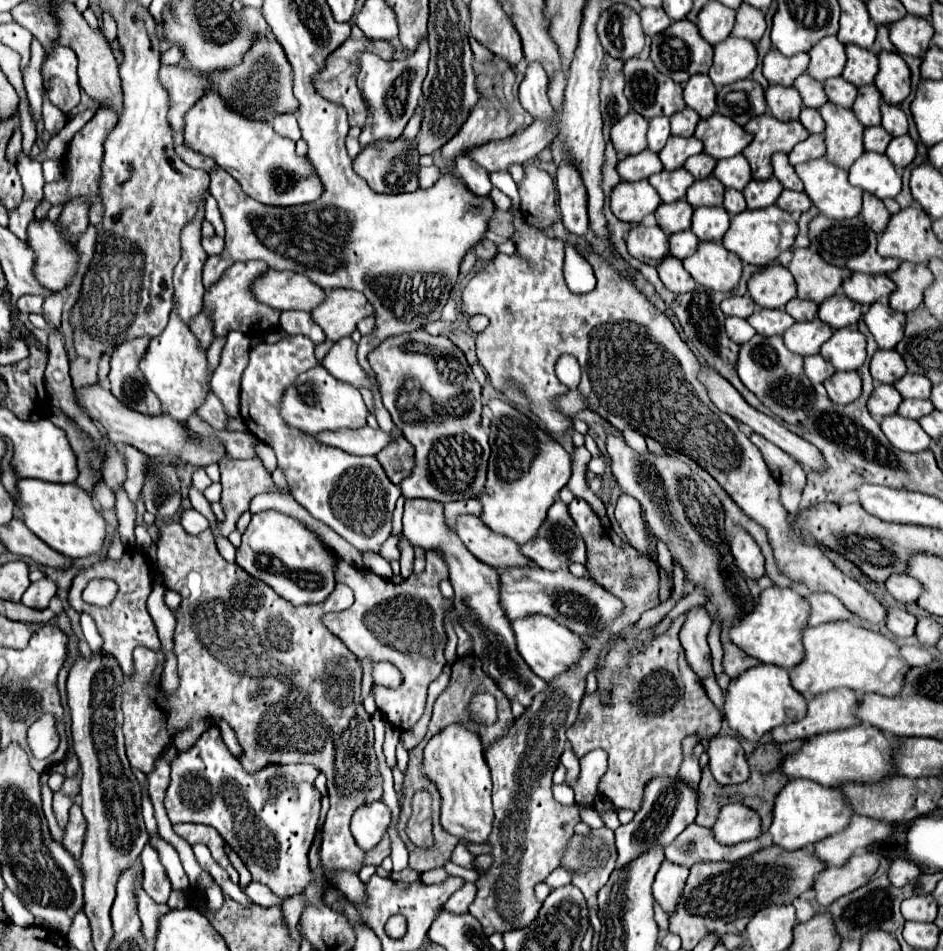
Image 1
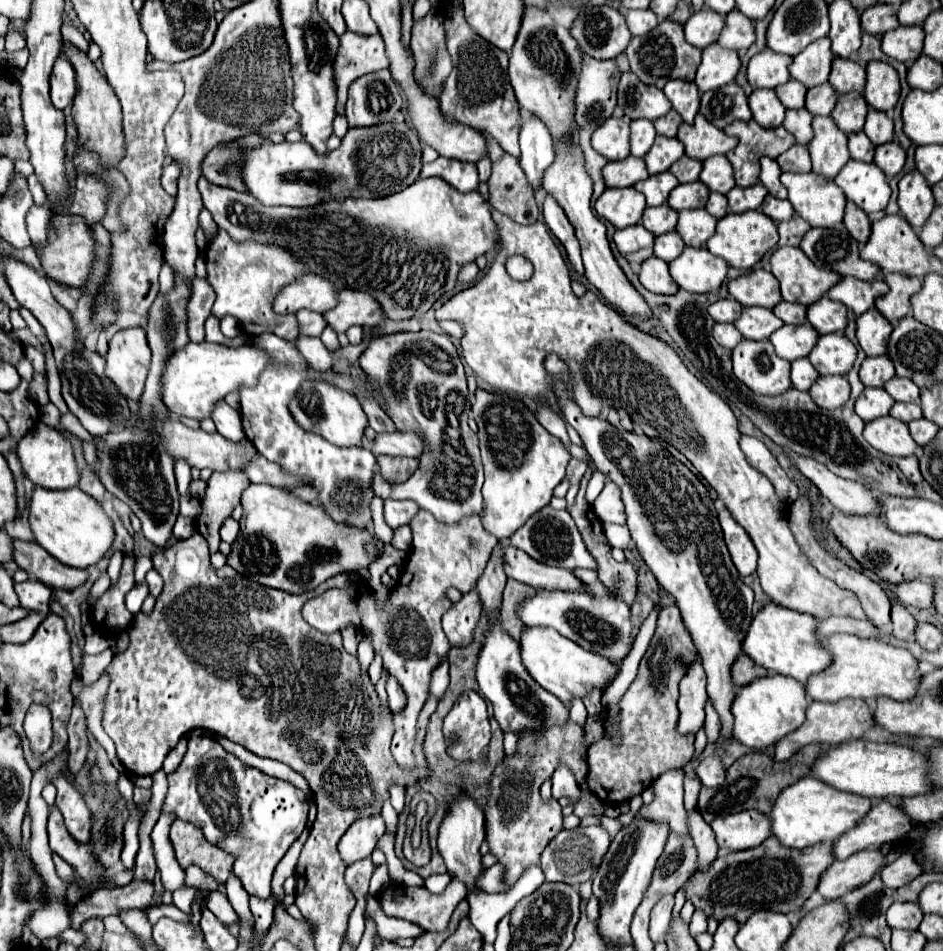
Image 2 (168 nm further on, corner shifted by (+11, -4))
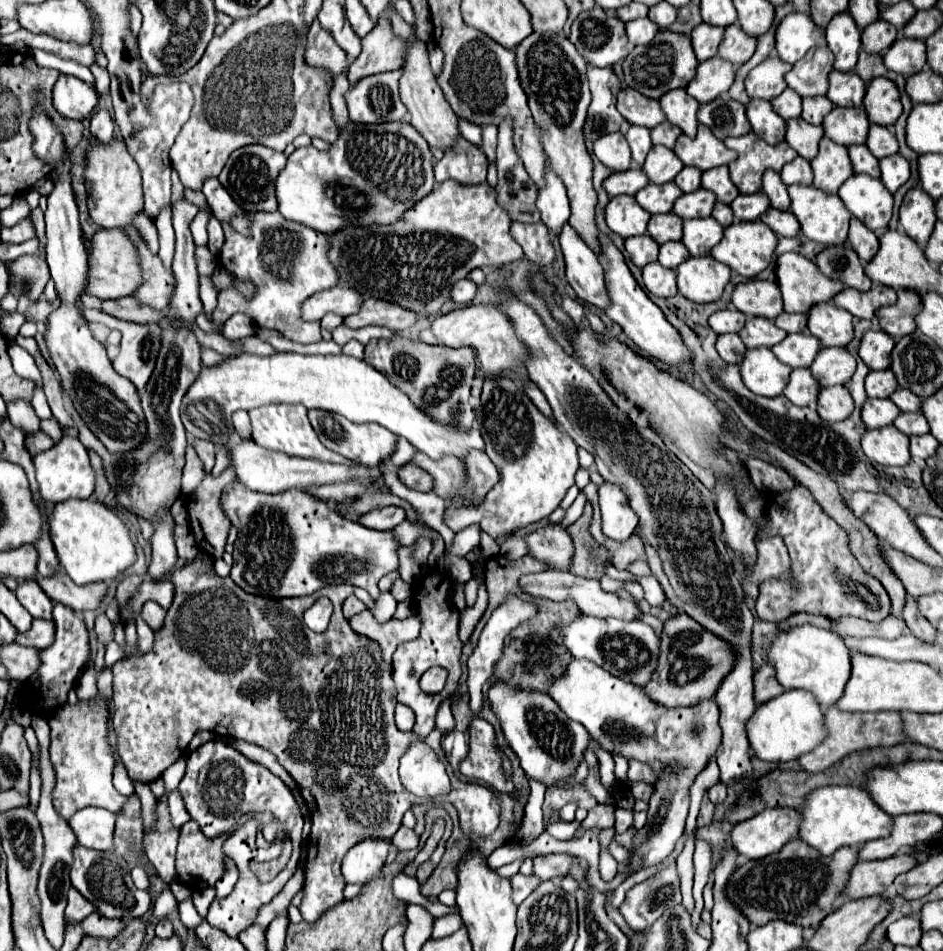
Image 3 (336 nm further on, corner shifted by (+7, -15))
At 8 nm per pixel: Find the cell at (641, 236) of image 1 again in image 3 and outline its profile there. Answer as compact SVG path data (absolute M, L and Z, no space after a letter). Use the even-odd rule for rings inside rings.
M648 233L642 237L628 237L624 241L624 247L626 247L632 263L640 269L652 261L658 261L658 243L654 239L650 239Z

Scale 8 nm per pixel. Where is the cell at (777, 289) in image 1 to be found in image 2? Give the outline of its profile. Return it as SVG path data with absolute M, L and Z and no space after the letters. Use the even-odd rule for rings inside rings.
M764 268L752 270L748 274L742 274L734 280L730 280L728 292L742 306L774 308L782 300L780 284L778 284L776 276Z

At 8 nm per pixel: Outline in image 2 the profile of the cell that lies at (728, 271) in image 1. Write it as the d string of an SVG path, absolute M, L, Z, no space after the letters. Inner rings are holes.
M684 248L684 252L670 262L672 278L688 292L718 292L726 278L728 264L706 248Z

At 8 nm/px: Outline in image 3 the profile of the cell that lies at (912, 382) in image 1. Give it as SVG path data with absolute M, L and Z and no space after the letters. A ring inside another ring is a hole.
M906 389L894 391L894 395L890 395L890 399L898 405L900 411L920 411L920 407L922 407L922 399Z

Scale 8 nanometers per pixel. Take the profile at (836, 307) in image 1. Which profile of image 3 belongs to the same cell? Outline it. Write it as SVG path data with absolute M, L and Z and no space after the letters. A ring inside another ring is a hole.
M832 301L828 303L818 303L810 309L808 313L808 329L814 337L820 339L822 347L846 347L852 337L854 337L854 327L852 327L852 315L844 309L838 309L834 307Z

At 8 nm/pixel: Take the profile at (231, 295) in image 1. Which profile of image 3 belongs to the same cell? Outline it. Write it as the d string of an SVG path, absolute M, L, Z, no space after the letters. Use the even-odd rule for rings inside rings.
M260 211L260 213L252 213L250 217L252 217L250 237L244 237L240 233L236 233L228 223L224 225L226 241L222 245L222 251L218 253L218 265L222 269L230 271L238 281L252 281L256 285L256 295L250 297L250 299L246 299L236 287L230 287L230 289L220 291L218 293L218 305L216 305L214 313L212 313L212 321L216 325L224 325L226 319L230 319L230 315L234 315L234 313L246 313L246 315L250 315L254 319L254 323L258 327L276 329L276 331L280 331L290 341L296 341L296 343L318 343L322 339L320 321L314 321L314 323L302 321L302 317L300 317L300 305L302 305L304 299L308 299L316 291L334 287L336 281L338 281L336 269L330 265L330 261L326 257L328 237L324 233L318 233L318 231L306 227L306 225L286 221L278 211L274 211L274 213L262 213ZM272 271L290 271L290 275L284 279L284 277L274 275Z

